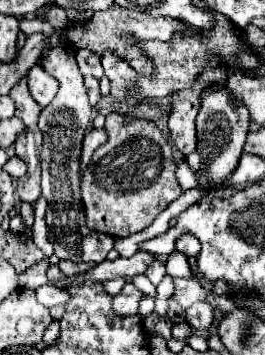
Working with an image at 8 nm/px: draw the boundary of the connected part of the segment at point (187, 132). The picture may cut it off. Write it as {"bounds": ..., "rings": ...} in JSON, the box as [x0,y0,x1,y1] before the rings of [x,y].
{"bounds":[169,69,227,155],"rings":[[[205,69],[201,77],[197,77],[197,83],[193,83],[189,89],[181,89],[173,93],[171,111],[169,111],[169,133],[175,147],[189,155],[197,149],[197,133],[195,133],[195,117],[199,109],[199,97],[201,93],[213,85],[227,79],[227,69]]]}

